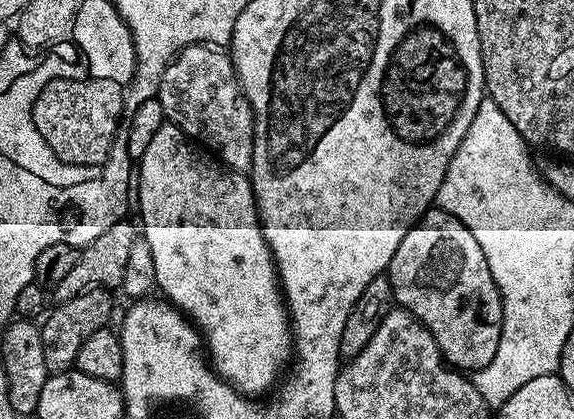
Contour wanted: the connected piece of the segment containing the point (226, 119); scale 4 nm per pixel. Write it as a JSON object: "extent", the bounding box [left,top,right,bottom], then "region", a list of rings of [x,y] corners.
{"extent":[155,44,255,172],"region":[[[212,44],[181,47],[181,51],[174,54],[168,66],[165,67],[155,96],[161,101],[166,119],[173,122],[186,139],[212,152],[216,161],[238,172],[247,172],[253,166],[253,143],[255,141],[253,109],[247,96],[241,90],[241,82],[237,79],[233,59],[222,47]]]}

